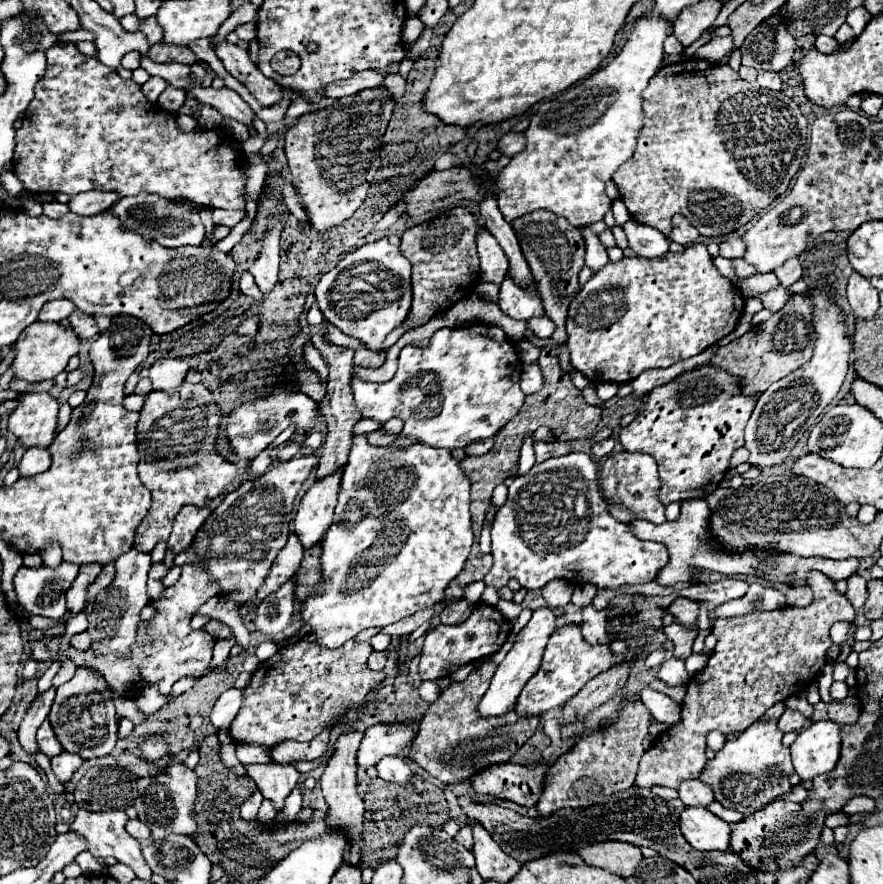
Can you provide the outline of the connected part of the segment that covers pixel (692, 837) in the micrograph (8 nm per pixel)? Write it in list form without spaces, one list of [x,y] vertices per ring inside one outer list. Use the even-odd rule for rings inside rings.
[[[686,807],[680,815],[680,829],[688,843],[698,851],[726,851],[730,825],[702,807]]]

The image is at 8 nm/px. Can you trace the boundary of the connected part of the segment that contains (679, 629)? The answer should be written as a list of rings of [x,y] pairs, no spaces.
[[[672,623],[668,627],[664,627],[664,635],[672,641],[674,645],[674,657],[686,661],[692,655],[692,643],[696,639],[696,629],[686,629],[678,623]]]

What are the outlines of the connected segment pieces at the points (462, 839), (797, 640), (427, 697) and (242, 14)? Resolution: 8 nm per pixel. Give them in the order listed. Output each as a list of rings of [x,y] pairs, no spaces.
[[[463,820],[460,824],[460,830],[455,837],[456,841],[463,845],[469,851],[473,849],[473,835],[472,835],[472,825]]]
[[[812,571],[808,577],[810,589],[814,591],[814,601],[810,607],[784,607],[780,611],[762,611],[762,613],[748,613],[742,617],[732,619],[716,619],[712,633],[718,639],[718,645],[714,647],[714,653],[708,659],[708,665],[702,673],[690,679],[688,683],[688,695],[684,697],[682,707],[682,721],[676,725],[678,729],[670,729],[664,739],[658,739],[640,759],[640,769],[636,775],[636,787],[672,787],[678,789],[682,781],[686,779],[698,779],[702,769],[708,763],[706,757],[706,735],[712,729],[722,731],[724,735],[740,733],[754,721],[758,721],[774,703],[784,701],[808,687],[808,683],[814,683],[818,673],[822,671],[826,663],[826,651],[832,645],[832,639],[828,635],[830,627],[836,621],[854,621],[854,607],[848,603],[844,595],[840,595],[834,589],[834,583],[830,579],[824,579],[818,571]]]
[[[423,681],[420,685],[420,697],[426,701],[426,703],[433,703],[437,700],[441,693],[438,685],[435,681]]]
[[[244,3],[238,9],[232,11],[232,15],[224,21],[224,25],[220,27],[220,31],[216,33],[216,39],[220,41],[220,37],[226,37],[230,31],[234,31],[238,25],[248,23],[248,21],[256,21],[256,7],[252,3]]]

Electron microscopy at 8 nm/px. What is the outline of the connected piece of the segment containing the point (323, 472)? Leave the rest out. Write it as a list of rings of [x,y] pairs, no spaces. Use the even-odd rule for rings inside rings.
[[[312,335],[312,345],[320,351],[320,355],[324,357],[328,369],[330,369],[330,383],[328,383],[328,391],[326,397],[320,401],[320,413],[326,417],[328,423],[328,433],[326,433],[326,443],[322,447],[322,455],[320,455],[320,465],[316,469],[316,479],[324,479],[326,475],[334,473],[336,467],[344,467],[348,461],[348,453],[352,447],[352,427],[362,419],[360,409],[354,405],[354,397],[352,397],[352,389],[350,389],[350,379],[352,379],[352,369],[354,369],[354,351],[344,351],[338,345],[326,343],[322,335]]]

